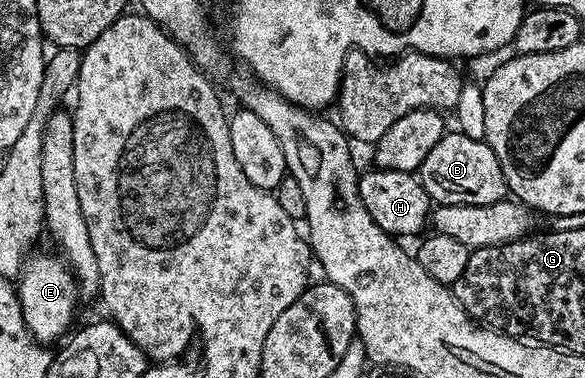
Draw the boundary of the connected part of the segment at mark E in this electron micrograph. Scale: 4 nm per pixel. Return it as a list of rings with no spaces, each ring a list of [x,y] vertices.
[[[40,252],[37,256],[29,255],[18,277],[18,295],[22,318],[26,322],[28,333],[35,340],[56,340],[64,331],[67,333],[73,327],[72,315],[76,312],[76,300],[78,301],[76,280],[59,255],[51,256],[48,252]]]

